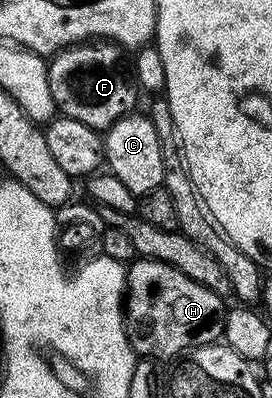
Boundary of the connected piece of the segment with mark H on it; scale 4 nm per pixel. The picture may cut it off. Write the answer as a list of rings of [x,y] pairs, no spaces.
[[[138,258],[128,264],[123,296],[125,332],[138,356],[154,361],[176,360],[191,347],[215,343],[225,329],[226,300],[211,289],[191,281],[179,269],[154,259]]]

